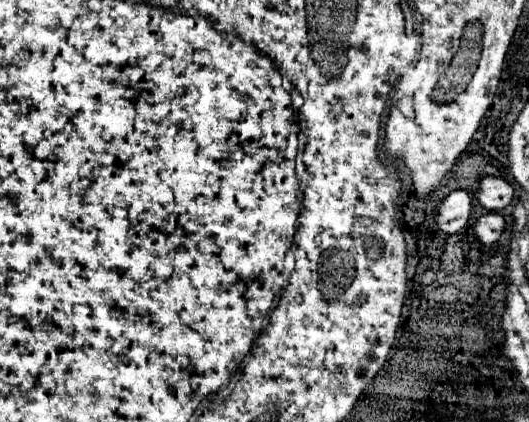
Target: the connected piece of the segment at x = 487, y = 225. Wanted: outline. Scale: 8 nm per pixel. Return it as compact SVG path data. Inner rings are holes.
M489 212L485 216L479 216L475 226L473 226L473 234L477 236L477 240L485 246L491 246L495 244L501 234L503 234L503 226L505 226L505 220L503 216L495 214L495 212Z

